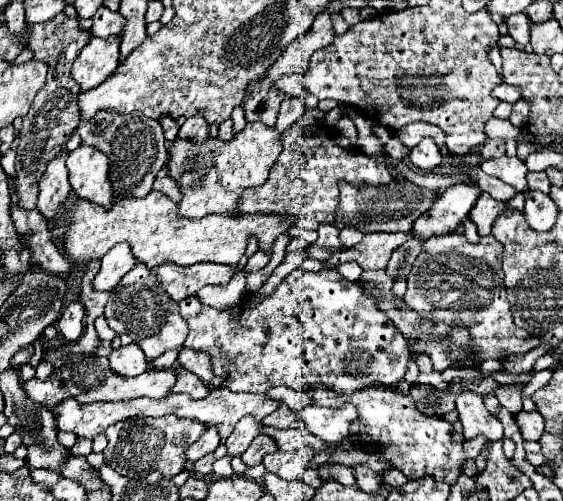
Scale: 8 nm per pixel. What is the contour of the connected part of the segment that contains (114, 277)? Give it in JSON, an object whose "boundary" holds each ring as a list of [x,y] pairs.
{"boundary":[[[126,244],[114,246],[100,260],[100,270],[94,276],[94,284],[92,284],[94,290],[98,292],[112,290],[134,264],[136,264],[136,258],[130,254],[130,248]]]}

